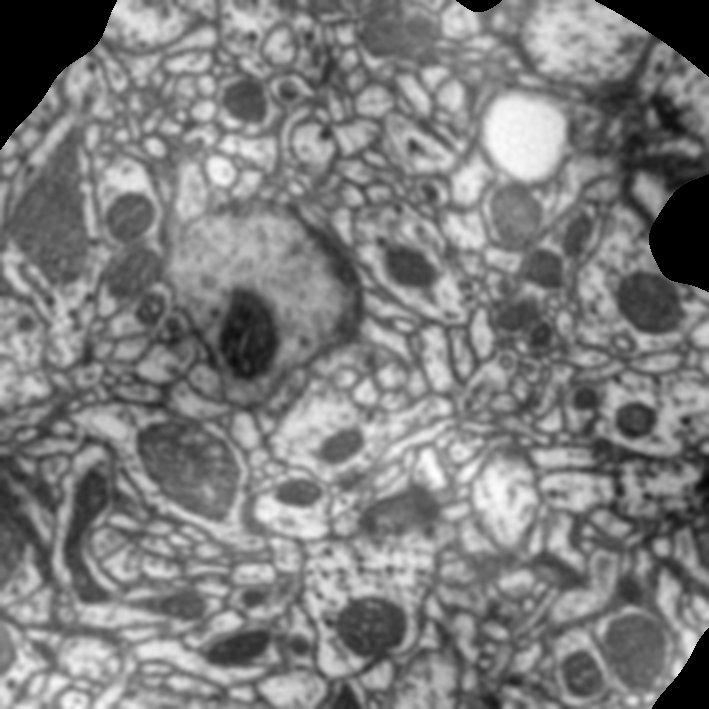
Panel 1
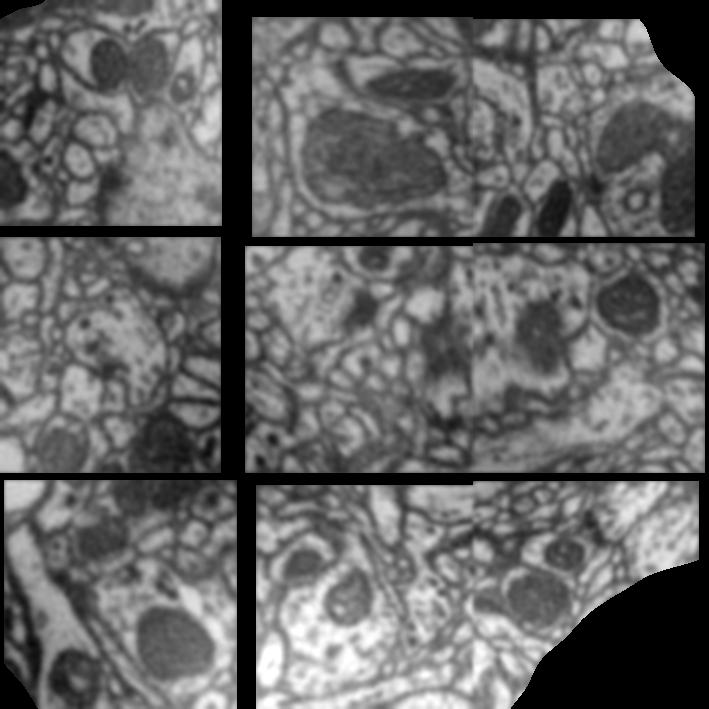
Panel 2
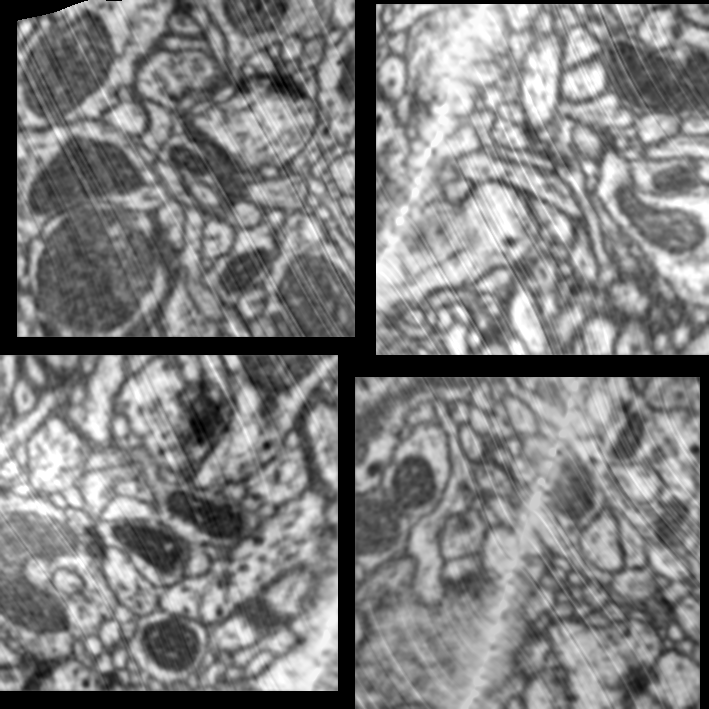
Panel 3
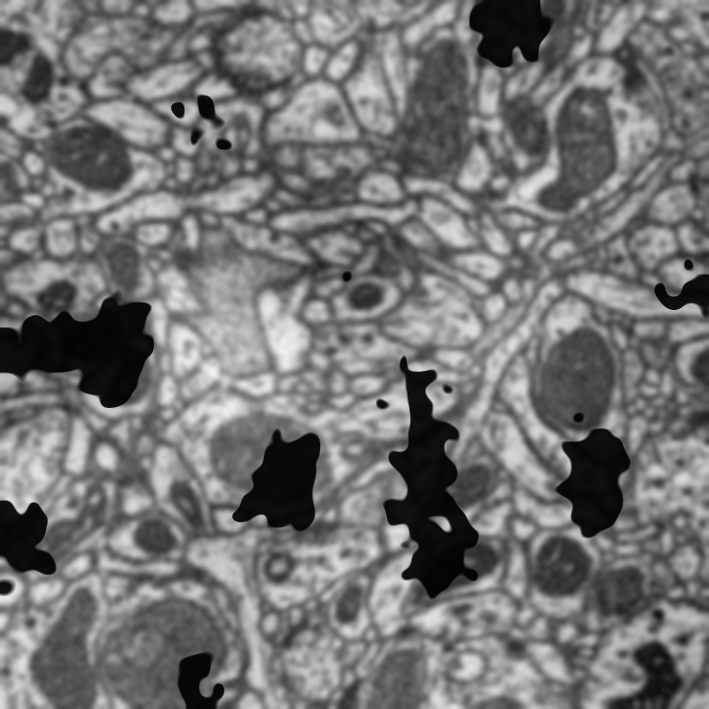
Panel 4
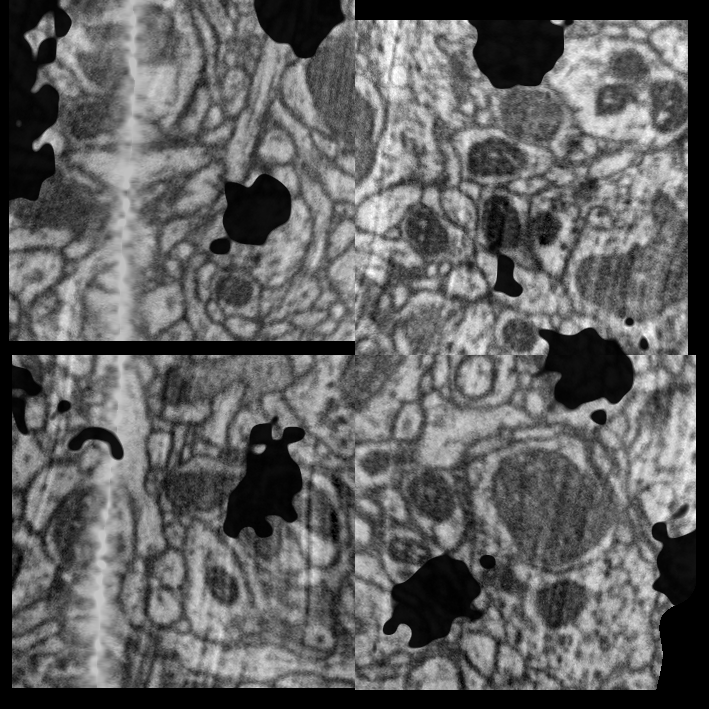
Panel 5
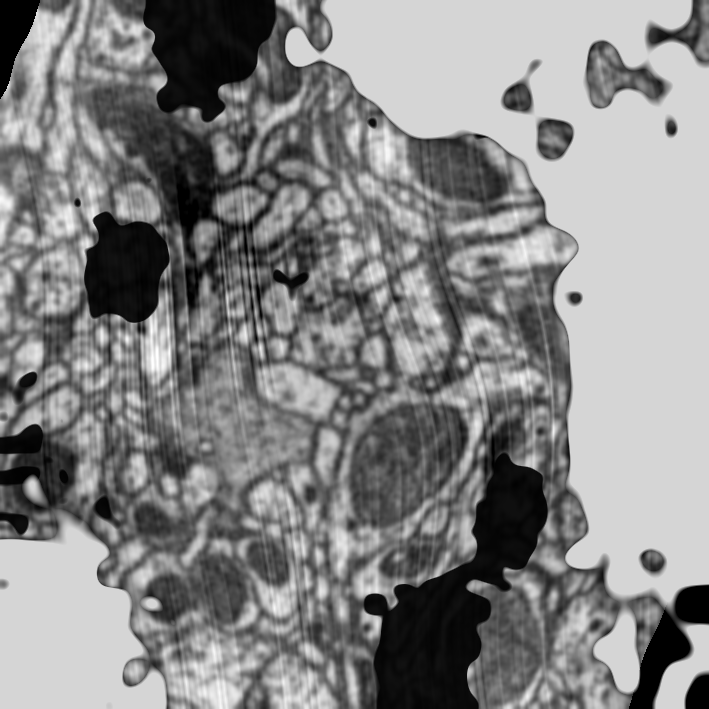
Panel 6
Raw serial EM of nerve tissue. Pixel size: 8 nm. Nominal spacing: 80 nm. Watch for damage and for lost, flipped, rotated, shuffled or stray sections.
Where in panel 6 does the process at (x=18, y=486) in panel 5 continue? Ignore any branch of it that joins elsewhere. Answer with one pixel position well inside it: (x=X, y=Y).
(x=29, y=357)

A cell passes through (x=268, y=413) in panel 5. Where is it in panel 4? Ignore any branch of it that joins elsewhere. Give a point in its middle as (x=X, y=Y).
(x=211, y=371)

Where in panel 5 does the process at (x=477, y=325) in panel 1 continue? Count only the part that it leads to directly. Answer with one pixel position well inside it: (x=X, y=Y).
(x=202, y=188)

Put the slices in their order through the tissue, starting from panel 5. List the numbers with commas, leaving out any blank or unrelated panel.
5, 4, 6, 3, 2, 1

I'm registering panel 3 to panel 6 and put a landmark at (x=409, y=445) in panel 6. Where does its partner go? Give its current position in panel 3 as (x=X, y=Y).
(x=330, y=327)

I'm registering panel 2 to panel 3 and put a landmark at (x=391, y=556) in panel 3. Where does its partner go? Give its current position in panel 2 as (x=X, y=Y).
(x=146, y=104)

